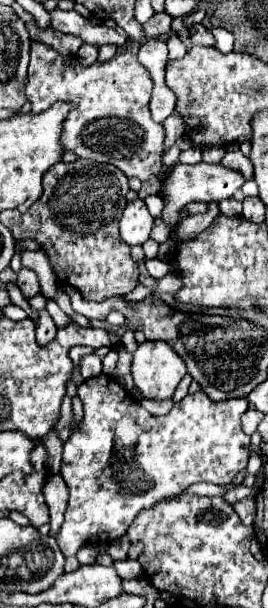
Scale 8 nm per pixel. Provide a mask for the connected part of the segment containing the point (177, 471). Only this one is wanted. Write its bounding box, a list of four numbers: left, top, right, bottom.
[57,374,249,556]

